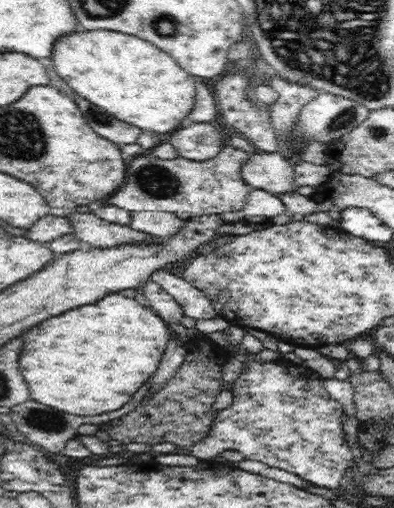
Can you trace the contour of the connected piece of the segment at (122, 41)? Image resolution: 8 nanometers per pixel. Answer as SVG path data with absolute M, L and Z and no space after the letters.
M103 29L73 33L55 43L51 59L55 63L55 72L61 75L81 97L103 107L119 121L127 121L143 131L173 134L173 131L183 126L181 121L183 124L187 122L185 117L189 115L195 103L195 77L191 77L185 69L181 69L171 55L135 35L123 35L119 31L103 31Z

